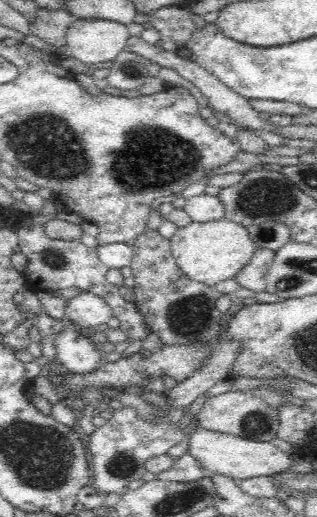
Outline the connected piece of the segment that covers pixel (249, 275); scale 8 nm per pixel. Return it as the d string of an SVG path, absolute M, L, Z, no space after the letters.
M258 249L250 262L236 273L236 282L242 288L261 293L266 291L267 276L275 259L275 252L269 249Z

